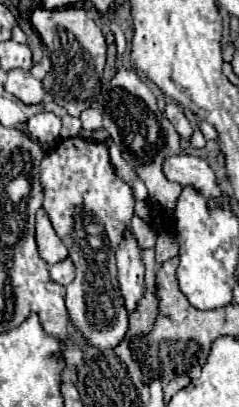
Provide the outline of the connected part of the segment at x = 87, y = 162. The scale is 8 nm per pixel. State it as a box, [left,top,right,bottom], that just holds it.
[40,136,136,350]

